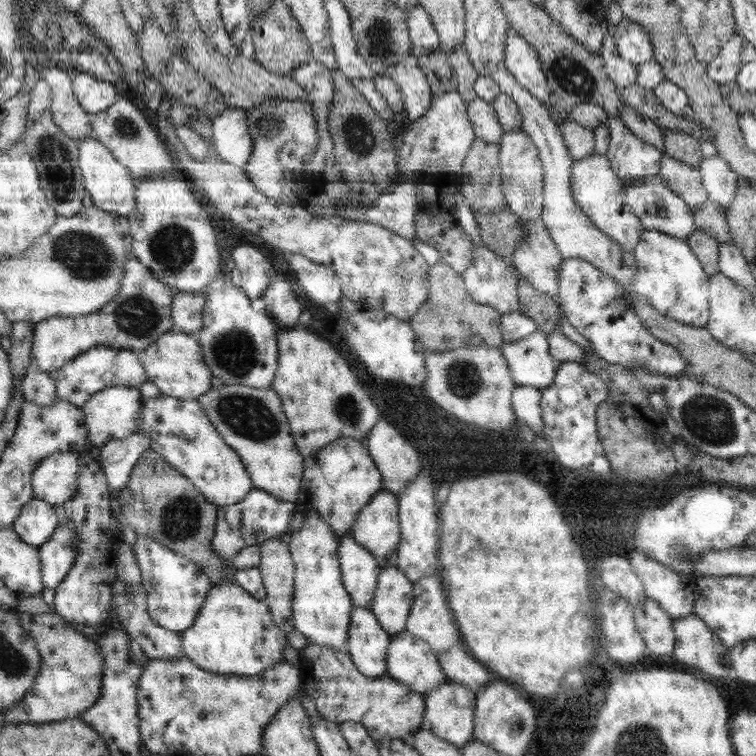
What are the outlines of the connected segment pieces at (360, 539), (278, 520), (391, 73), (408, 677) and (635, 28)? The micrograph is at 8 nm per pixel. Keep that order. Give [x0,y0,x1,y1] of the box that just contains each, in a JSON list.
[[350,487,401,567],[211,488,301,560],[387,53,433,120],[386,630,448,696],[612,17,653,65]]

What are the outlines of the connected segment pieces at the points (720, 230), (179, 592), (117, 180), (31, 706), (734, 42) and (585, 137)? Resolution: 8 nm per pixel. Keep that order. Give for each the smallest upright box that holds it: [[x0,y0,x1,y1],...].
[[693,199,732,244],[134,534,213,633],[78,136,135,217],[2,612,102,724],[707,30,745,87],[558,119,595,160]]

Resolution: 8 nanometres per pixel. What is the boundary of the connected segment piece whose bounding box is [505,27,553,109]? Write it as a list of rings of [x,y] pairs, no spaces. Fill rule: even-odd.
[[[512,27],[505,38],[505,67],[547,109],[553,106],[553,94],[548,88],[539,54]]]

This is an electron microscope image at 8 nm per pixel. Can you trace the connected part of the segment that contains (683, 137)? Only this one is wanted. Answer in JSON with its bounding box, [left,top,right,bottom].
[663,129,703,169]

